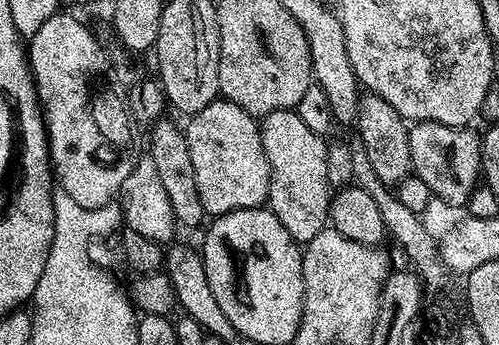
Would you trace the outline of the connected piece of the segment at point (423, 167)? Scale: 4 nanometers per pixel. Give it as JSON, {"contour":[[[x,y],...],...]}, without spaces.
{"contour":[[[417,122],[409,129],[409,156],[414,177],[425,180],[432,195],[451,206],[466,207],[471,191],[481,182],[483,144],[474,129]]]}

